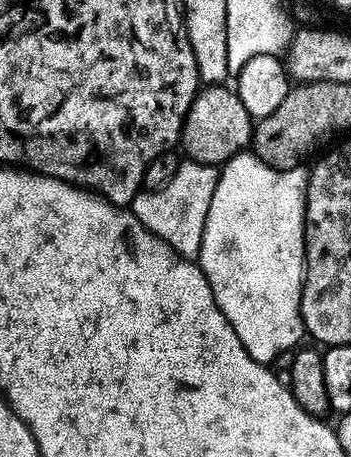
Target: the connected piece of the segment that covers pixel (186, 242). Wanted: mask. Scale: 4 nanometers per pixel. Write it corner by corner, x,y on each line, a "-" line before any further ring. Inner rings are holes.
181,161
178,172
170,184
161,190
137,193
130,209
151,234
156,234
171,246
181,258
199,259
202,248
202,232
206,228
206,216
210,212
210,200
218,185
218,170
204,162

